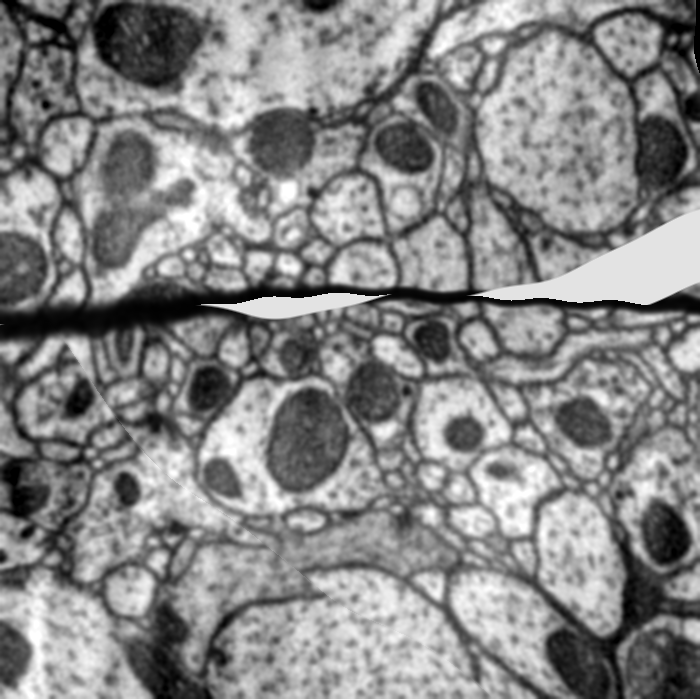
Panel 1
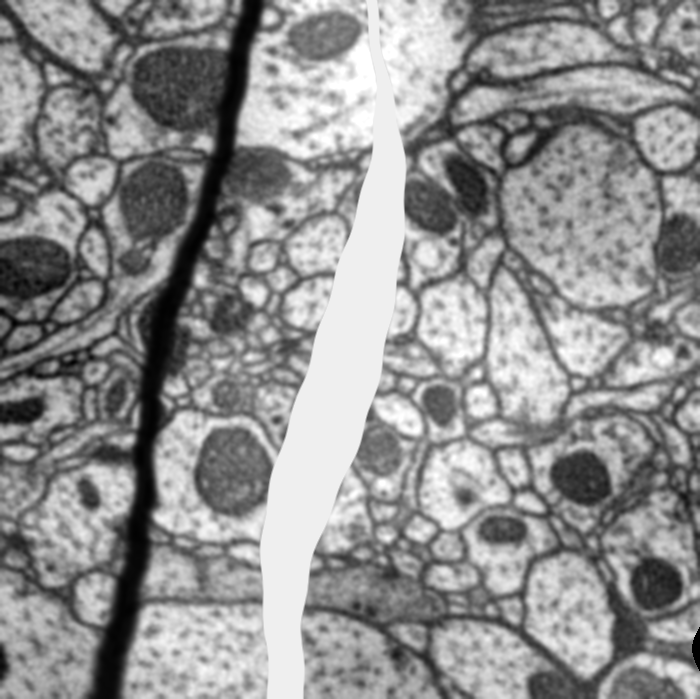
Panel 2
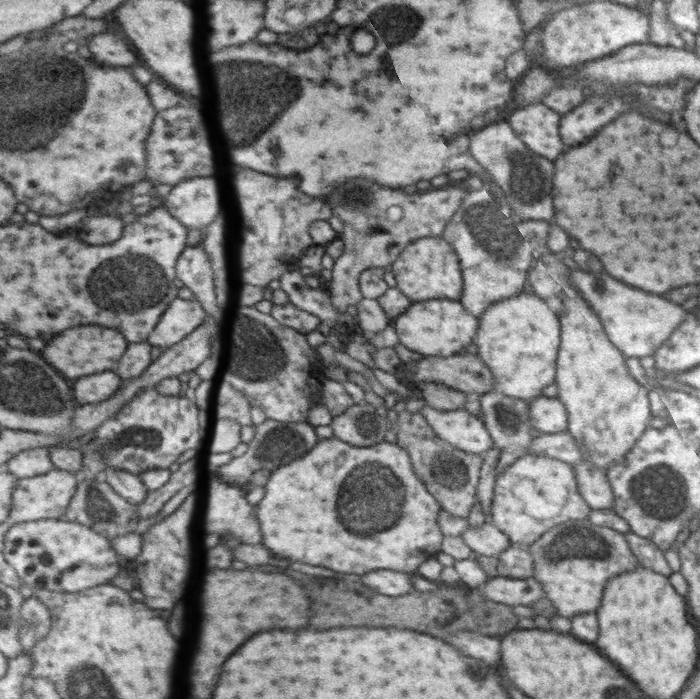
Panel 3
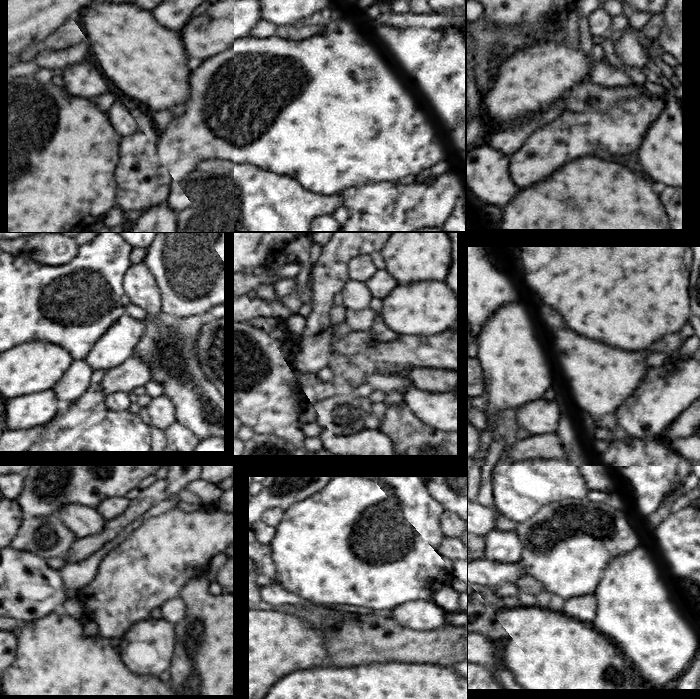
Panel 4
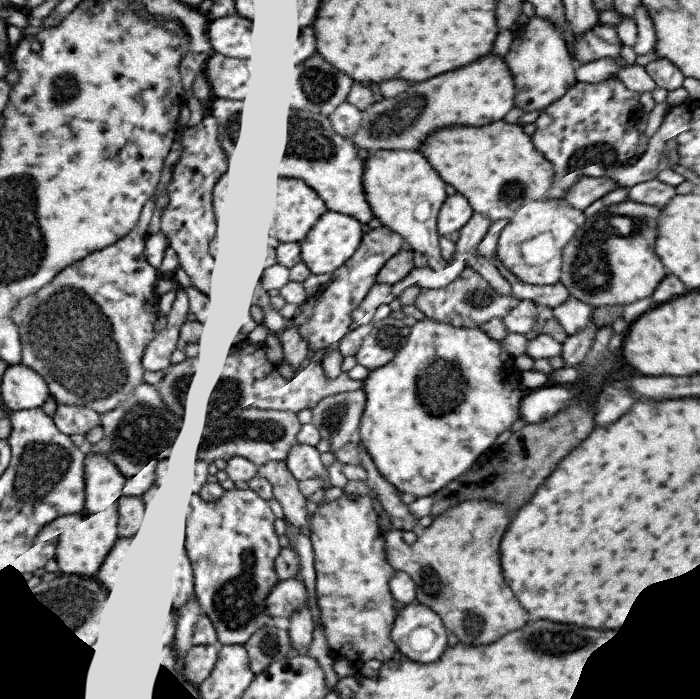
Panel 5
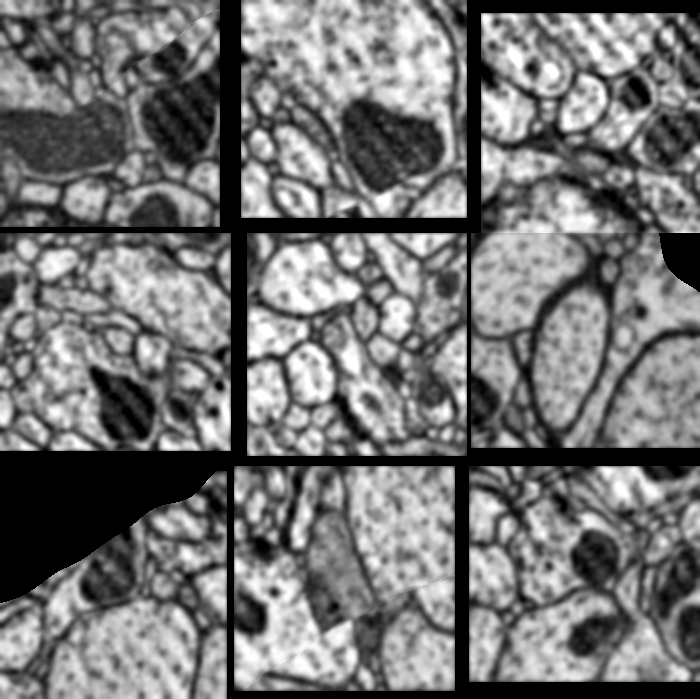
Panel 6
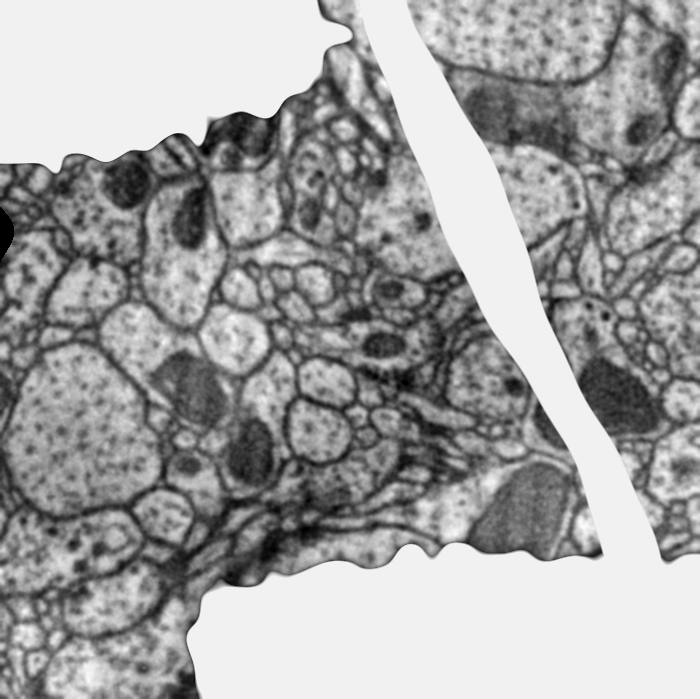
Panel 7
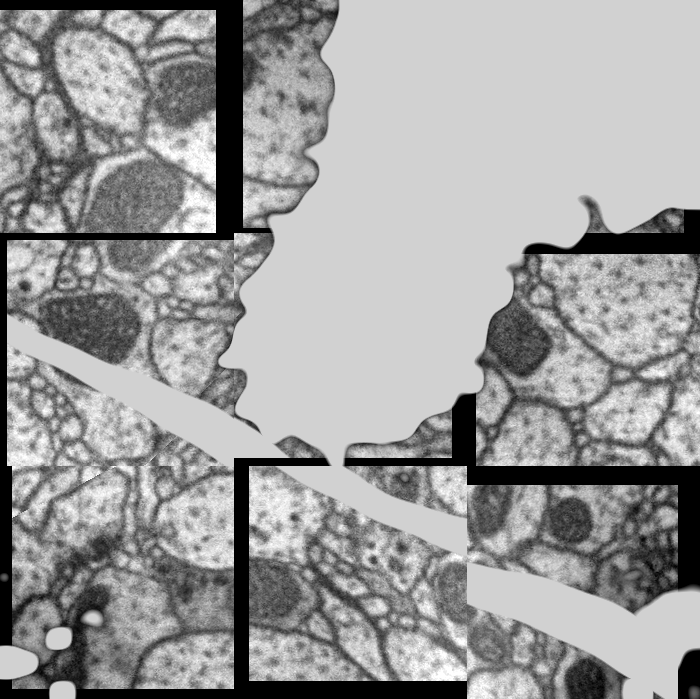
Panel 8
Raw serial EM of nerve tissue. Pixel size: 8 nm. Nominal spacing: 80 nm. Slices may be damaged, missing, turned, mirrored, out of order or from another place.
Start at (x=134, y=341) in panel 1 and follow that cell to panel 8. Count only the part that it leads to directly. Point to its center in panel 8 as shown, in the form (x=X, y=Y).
(x=57, y=485)

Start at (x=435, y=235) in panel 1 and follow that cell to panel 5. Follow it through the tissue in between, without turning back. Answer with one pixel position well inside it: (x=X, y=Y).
(x=402, y=190)

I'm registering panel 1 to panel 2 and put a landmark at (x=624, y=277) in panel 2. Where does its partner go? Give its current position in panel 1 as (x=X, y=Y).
(x=607, y=198)

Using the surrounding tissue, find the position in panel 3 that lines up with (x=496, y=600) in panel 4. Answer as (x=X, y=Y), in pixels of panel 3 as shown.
(x=501, y=618)

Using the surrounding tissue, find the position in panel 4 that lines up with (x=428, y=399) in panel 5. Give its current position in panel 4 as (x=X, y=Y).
(x=359, y=535)

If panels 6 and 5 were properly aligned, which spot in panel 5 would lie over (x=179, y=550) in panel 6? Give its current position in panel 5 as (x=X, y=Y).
(x=551, y=0)

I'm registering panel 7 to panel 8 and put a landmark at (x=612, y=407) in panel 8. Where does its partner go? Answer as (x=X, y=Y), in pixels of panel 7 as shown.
(x=107, y=297)

